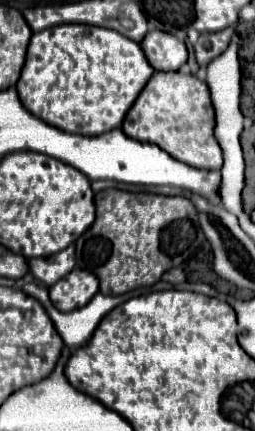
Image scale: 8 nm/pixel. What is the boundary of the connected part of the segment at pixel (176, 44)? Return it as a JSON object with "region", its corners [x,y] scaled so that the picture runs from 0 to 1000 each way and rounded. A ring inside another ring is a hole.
{"region":[[[584,72],[553,109],[608,165],[694,165],[741,132],[725,100],[655,72]]]}

